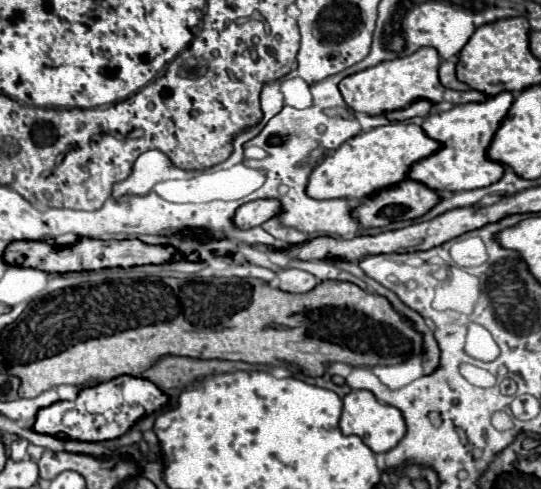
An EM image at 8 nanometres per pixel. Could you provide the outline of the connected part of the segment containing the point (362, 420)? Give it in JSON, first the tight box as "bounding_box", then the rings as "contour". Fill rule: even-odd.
{"bounding_box":[341,390,405,454],"contour":[[[353,390],[343,398],[343,414],[341,414],[341,432],[359,436],[375,454],[391,450],[405,436],[405,422],[397,408],[381,404],[367,390]]]}

